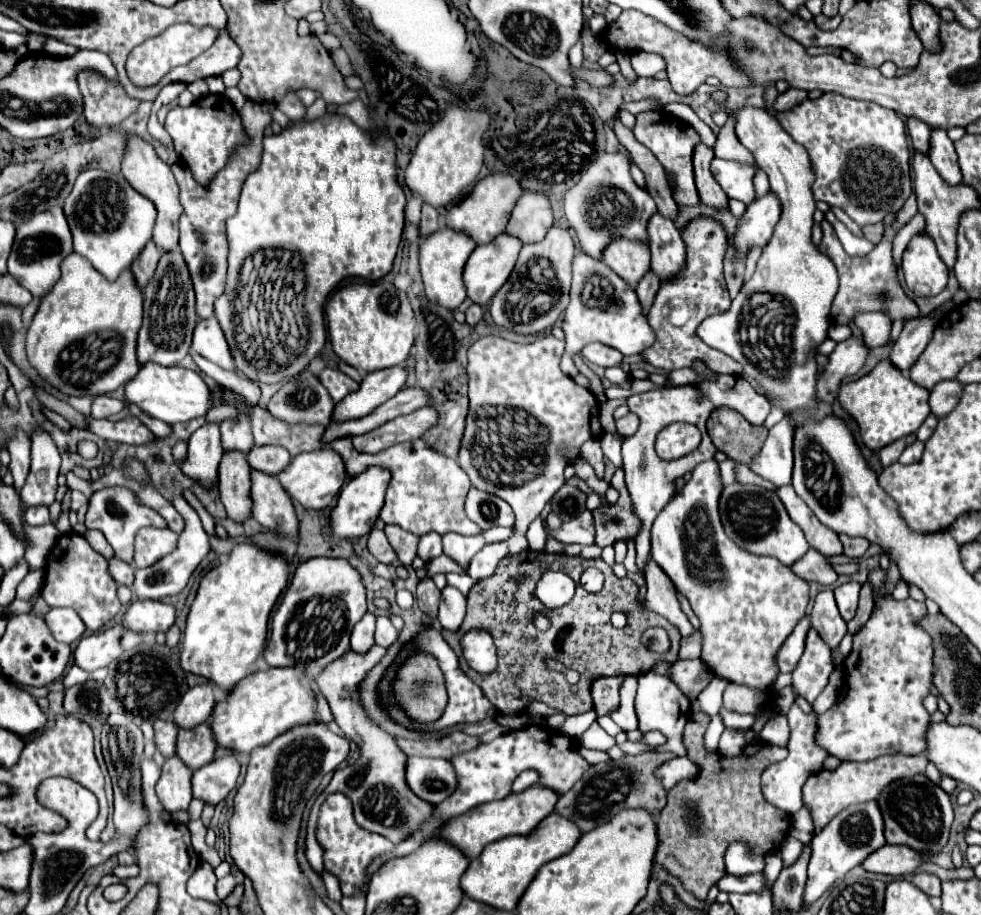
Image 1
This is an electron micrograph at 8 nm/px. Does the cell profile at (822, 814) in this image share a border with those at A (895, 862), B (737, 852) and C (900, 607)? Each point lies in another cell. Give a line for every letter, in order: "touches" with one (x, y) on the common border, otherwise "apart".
A: apart
B: apart
C: touches (883, 755)

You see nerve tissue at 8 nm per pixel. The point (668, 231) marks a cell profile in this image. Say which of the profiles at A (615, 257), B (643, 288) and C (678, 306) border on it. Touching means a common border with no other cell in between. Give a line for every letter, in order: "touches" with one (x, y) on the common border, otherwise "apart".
A: touches (650, 253)
B: touches (656, 274)
C: touches (684, 260)

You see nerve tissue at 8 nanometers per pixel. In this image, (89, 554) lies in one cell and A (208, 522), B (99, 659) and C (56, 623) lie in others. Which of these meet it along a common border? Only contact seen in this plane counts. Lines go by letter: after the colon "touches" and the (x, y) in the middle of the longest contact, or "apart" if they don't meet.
A: apart
B: touches (101, 629)
C: touches (75, 612)

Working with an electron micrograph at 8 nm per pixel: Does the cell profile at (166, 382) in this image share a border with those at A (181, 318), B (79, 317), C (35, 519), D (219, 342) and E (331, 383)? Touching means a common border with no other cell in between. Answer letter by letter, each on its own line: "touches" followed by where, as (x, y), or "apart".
A: touches (161, 364)
B: touches (134, 376)
C: apart
D: apart
E: apart

